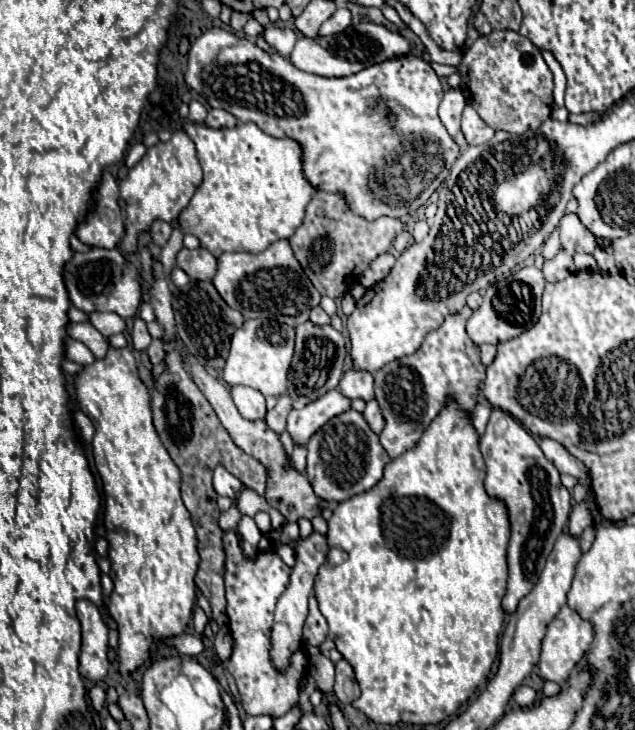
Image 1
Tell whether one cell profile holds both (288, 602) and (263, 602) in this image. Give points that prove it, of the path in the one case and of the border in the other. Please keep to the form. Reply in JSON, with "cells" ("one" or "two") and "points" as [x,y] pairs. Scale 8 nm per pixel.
{"cells":"two","points":[[291,567],[288,586],[285,587],[284,593],[280,596],[280,598],[278,598],[273,613],[273,626],[272,633],[270,636],[271,657]]}

